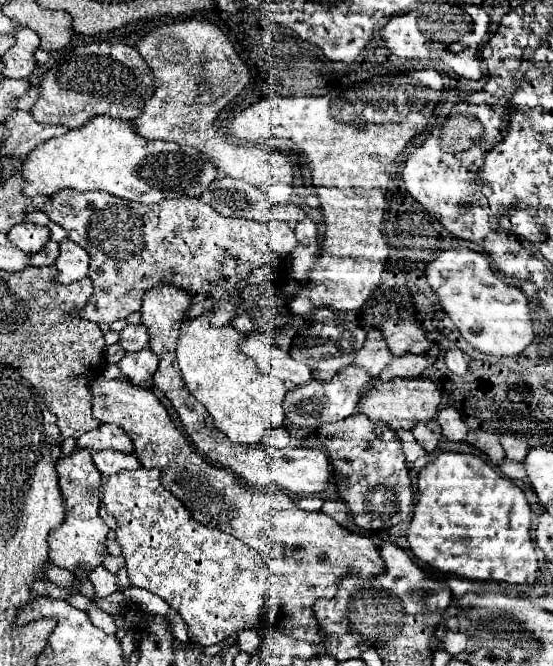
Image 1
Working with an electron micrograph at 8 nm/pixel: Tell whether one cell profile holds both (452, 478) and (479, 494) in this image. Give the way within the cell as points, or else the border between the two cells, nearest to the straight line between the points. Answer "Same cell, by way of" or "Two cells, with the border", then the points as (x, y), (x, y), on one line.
Same cell, by way of (469, 484)

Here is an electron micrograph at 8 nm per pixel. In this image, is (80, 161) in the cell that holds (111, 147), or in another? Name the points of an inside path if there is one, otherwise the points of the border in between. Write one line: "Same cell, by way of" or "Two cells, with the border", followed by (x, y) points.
Same cell, by way of (97, 162)

